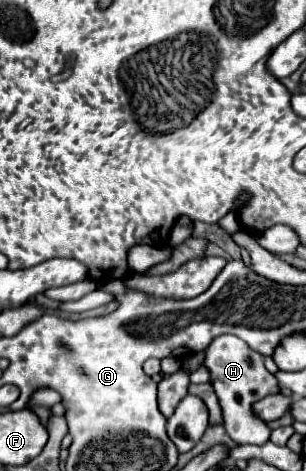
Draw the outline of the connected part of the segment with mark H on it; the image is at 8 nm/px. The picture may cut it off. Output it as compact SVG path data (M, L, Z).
M225 334L215 338L211 346L207 346L203 366L211 374L209 382L223 408L223 426L229 438L235 444L265 444L271 436L271 428L267 426L267 422L263 422L261 418L253 414L253 404L257 400L263 400L269 394L277 394L279 386L277 386L275 374L271 374L265 368L263 356L251 350L241 338L233 334Z

